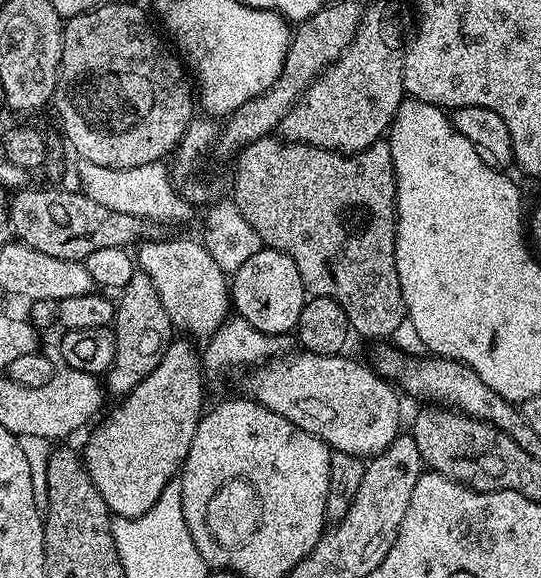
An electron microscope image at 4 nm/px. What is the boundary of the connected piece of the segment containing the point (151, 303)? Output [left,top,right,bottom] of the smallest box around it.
[105,271,173,399]

